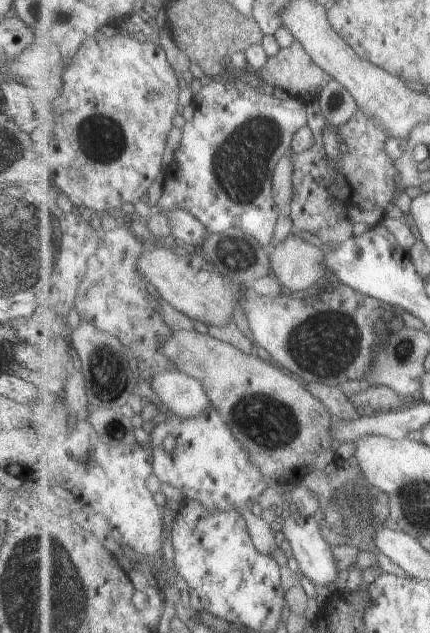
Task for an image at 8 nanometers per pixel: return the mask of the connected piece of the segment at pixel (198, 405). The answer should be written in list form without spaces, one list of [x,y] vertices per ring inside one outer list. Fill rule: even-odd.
[[[182,370],[158,374],[150,385],[169,413],[188,420],[200,418],[215,406],[206,385]]]

